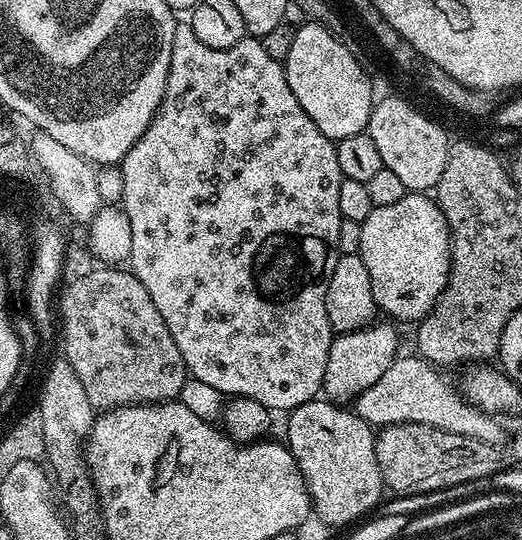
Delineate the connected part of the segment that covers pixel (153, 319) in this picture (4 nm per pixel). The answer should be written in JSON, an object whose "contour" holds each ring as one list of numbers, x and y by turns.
{"contour":[[111,265,90,268,77,279,67,281,59,295,59,319,63,333,63,357,75,371,86,390,94,410,139,403,158,403,176,400,189,378,183,355,171,337,167,323,160,316,151,295,130,270]]}

